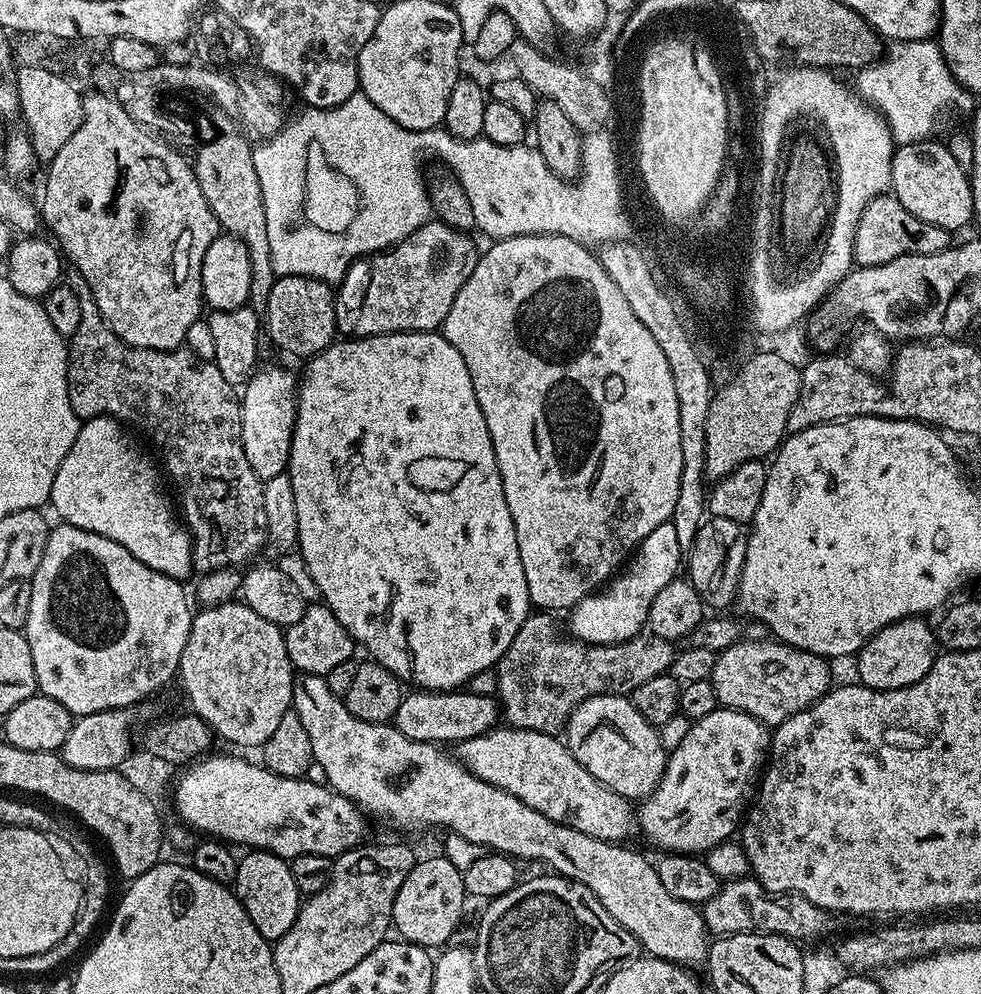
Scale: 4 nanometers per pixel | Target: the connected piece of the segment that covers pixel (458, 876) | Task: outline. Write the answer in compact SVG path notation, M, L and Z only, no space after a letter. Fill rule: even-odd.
M444 856L417 859L414 870L410 870L406 882L402 882L402 890L398 890L398 898L394 898L392 928L395 935L429 950L447 945L464 916L464 900L464 873L459 867L456 869L454 861Z

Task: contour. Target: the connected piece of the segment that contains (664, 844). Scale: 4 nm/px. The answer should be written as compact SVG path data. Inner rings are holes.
M723 706L717 707L713 714L708 714L701 720L689 723L687 725L688 733L681 738L676 744L676 749L671 749L668 752L668 764L664 768L664 773L660 779L660 784L654 789L650 795L644 797L638 804L638 828L644 836L656 848L661 848L659 851L664 854L704 854L714 846L725 843L737 831L742 820L742 815L746 806L744 804L748 793L755 791L755 782L759 779L764 757L767 755L771 747L771 733L769 727L755 719L752 715L745 712L734 711Z

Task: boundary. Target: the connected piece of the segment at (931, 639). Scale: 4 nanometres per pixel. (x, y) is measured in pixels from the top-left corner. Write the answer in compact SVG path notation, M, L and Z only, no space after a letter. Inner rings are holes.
M908 616L906 619L894 622L873 634L860 647L854 660L856 672L860 675L857 676L859 683L865 684L867 688L873 688L874 690L898 690L918 682L918 678L922 678L926 674L926 670L930 670L930 666L938 655L937 633L934 631L933 625L928 625L926 621L927 619L918 616Z

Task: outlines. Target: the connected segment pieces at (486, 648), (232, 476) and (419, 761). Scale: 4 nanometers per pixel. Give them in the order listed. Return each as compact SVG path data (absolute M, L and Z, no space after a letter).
M439 331L434 332L387 332L384 336L362 336L359 338L337 339L326 350L322 350L317 356L311 357L308 364L298 376L296 389L296 421L294 422L294 434L290 442L290 458L288 459L287 475L290 478L290 486L294 486L294 506L298 509L298 538L296 543L301 558L306 562L310 570L310 578L314 578L314 586L318 586L320 600L342 622L342 626L352 636L357 645L360 644L368 651L367 655L377 664L386 666L397 676L401 682L408 686L415 686L420 690L429 692L451 692L465 687L467 680L480 676L484 671L495 669L499 664L502 654L514 642L514 634L522 630L522 622L530 614L530 601L526 590L526 574L522 574L522 558L518 554L518 538L514 534L514 518L510 518L510 506L506 506L506 494L502 490L502 478L498 470L498 462L494 458L494 446L490 442L490 430L486 430L486 418L482 418L482 406L478 406L478 398L474 394L474 382L470 382L470 370L466 370L466 362L462 362L462 354L446 342L446 338Z
M75 270L69 271L69 273L69 276L68 273L66 276L66 283L74 290L74 294L78 294L78 302L82 308L82 322L78 322L78 330L74 330L68 344L68 397L74 414L79 416L81 421L89 420L95 416L113 416L125 425L137 424L160 447L160 452L164 455L164 464L168 467L168 472L172 475L177 490L180 491L181 505L179 504L179 507L182 509L182 520L187 527L188 535L192 537L192 567L197 573L217 572L223 568L236 568L241 566L240 564L245 563L244 565L247 565L249 562L255 561L259 557L256 555L259 554L260 548L262 552L268 538L268 512L262 506L264 481L260 479L258 474L254 474L250 462L246 462L246 450L242 446L241 397L238 395L237 385L226 382L226 378L222 378L222 370L218 370L215 362L208 358L203 360L202 357L195 356L188 349L188 346L175 348L172 352L163 352L162 350L130 346L126 342L122 342L122 338L118 338L118 334L114 334L114 330L110 330L108 323L100 319L100 311L94 302L86 278L82 278L82 274Z
M300 674L293 679L291 711L302 718L302 727L310 737L312 759L315 767L324 771L323 779L327 787L357 804L360 811L369 817L381 816L400 828L424 828L427 824L433 824L436 828L449 828L457 832L462 839L472 844L481 844L481 849L500 852L520 862L545 860L553 873L589 888L598 902L606 906L606 914L630 930L647 955L681 966L703 965L707 961L710 933L704 926L703 911L697 905L682 902L674 898L674 894L669 894L666 886L662 886L662 878L658 878L655 863L651 859L648 861L642 853L624 848L628 846L620 842L590 838L570 826L538 814L538 810L526 806L526 802L514 798L514 794L475 776L451 751L443 747L406 738L406 734L402 734L391 723L375 724L354 718L354 714L346 710L343 699L330 690L323 676Z

